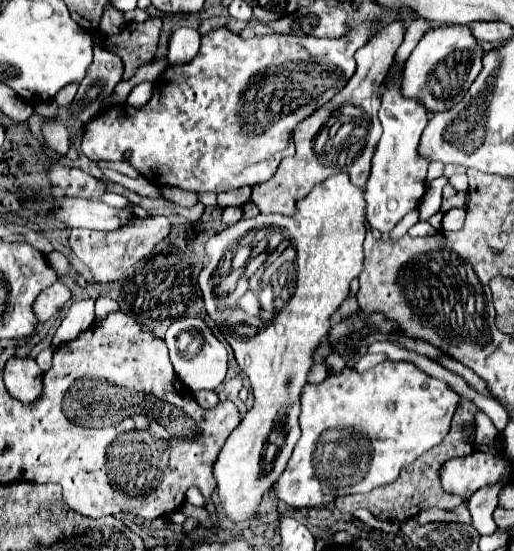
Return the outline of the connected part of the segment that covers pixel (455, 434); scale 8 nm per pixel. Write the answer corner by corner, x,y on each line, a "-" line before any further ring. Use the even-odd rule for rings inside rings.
462,398
456,414
454,414
454,420
452,420
452,430
450,434
440,442
440,446
434,446
432,450
424,452
420,458
416,458
412,464
404,466
404,470
400,472
398,480
386,488
378,488
366,496
342,496
336,500
336,508
340,512
354,512
356,508
368,508
378,520
386,522
406,522
410,516
416,516
422,508
428,508
428,506
436,506
436,508
444,508
444,510
452,510
456,506
462,504
462,498
460,496
450,496
442,490
440,486
440,480
438,480
438,468
442,462
446,462
448,458
454,458
454,456
464,456
464,454
470,454
474,448
472,444
468,444
464,432
462,432
462,426
468,424
468,422
474,422
474,410
472,408
472,402

